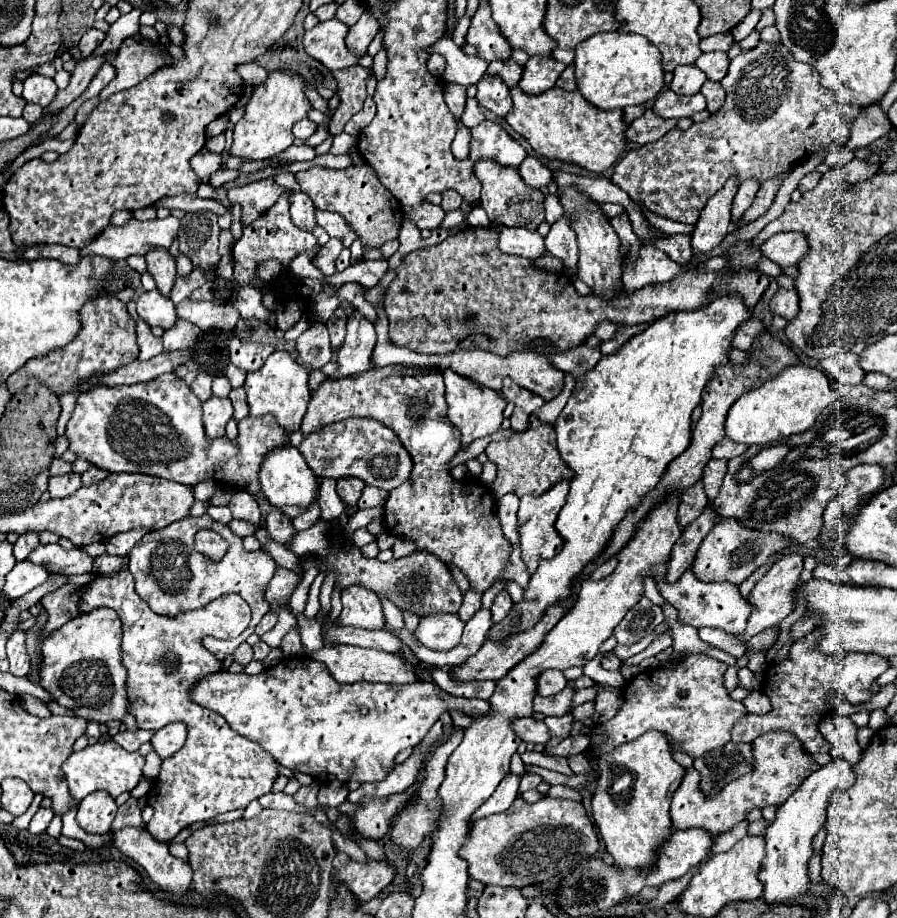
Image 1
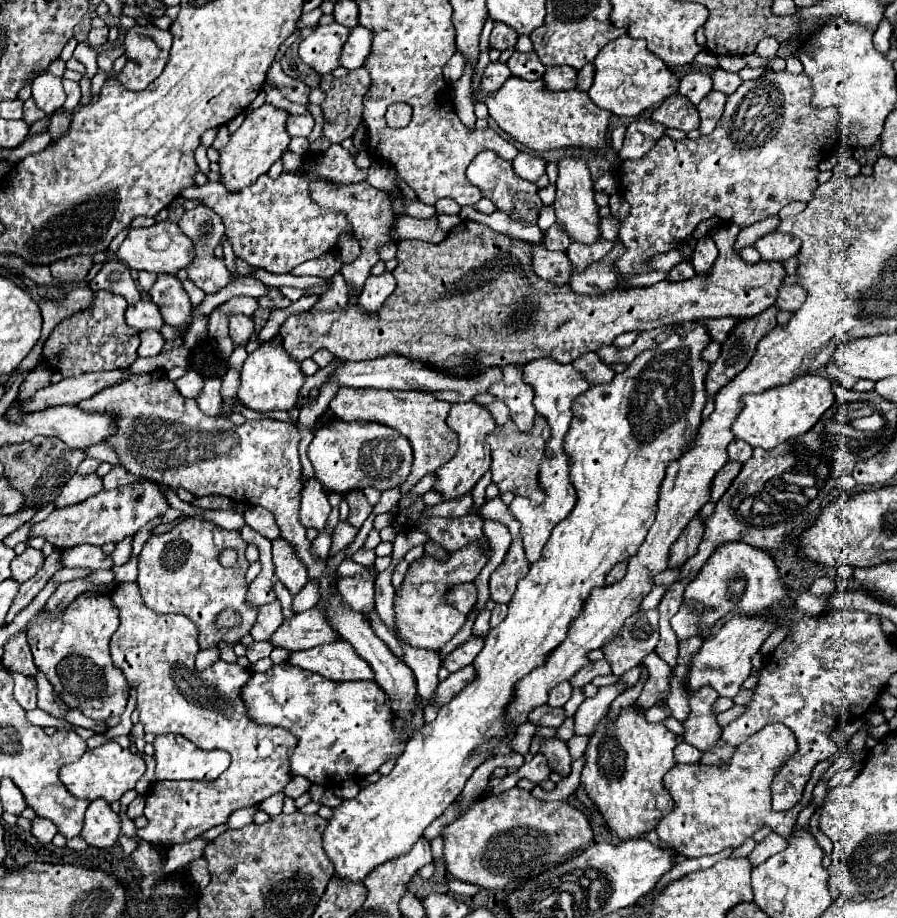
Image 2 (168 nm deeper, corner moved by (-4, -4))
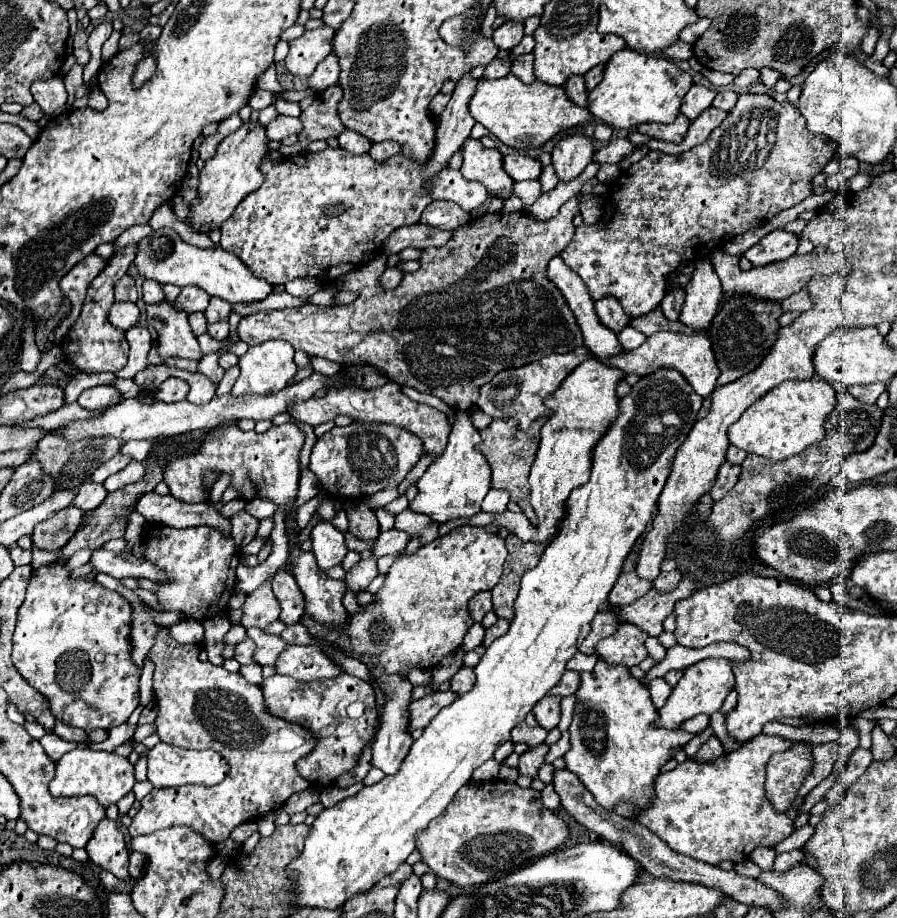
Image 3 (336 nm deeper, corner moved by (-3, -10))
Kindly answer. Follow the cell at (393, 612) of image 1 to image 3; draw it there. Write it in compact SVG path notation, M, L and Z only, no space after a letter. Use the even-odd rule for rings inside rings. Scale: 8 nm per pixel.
M321 520L311 532L311 540L313 540L311 552L321 570L329 570L343 562L347 554L347 546L343 534L335 526Z

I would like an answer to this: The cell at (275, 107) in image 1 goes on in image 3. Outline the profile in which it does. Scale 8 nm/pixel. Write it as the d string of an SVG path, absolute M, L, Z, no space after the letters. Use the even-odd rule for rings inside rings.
M245 122L239 130L231 132L219 146L213 158L209 158L199 172L199 186L197 186L197 200L189 202L189 226L199 234L207 234L221 224L235 212L237 204L257 190L263 184L263 174L259 170L261 160L269 154L265 128L261 124Z

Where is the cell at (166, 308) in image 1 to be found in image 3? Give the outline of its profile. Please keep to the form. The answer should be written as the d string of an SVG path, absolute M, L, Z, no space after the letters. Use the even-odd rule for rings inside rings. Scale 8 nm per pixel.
M115 302L109 312L107 312L107 320L121 330L129 330L137 324L139 320L139 308L133 302Z

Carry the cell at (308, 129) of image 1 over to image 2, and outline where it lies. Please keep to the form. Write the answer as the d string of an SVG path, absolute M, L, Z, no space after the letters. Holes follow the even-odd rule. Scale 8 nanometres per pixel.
M290 116L290 122L286 122L286 130L290 136L304 136L308 138L308 134L314 128L314 118L308 116Z

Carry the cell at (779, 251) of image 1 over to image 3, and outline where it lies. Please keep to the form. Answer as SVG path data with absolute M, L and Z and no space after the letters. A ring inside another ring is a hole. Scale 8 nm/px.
M775 230L767 236L763 236L753 248L749 248L743 256L753 266L767 266L779 260L787 260L795 254L799 244L799 236L787 230Z

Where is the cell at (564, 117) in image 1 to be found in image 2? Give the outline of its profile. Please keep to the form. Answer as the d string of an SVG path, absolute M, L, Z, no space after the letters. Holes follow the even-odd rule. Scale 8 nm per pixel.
M516 76L508 78L498 90L484 100L490 110L490 116L498 122L498 126L508 132L514 140L524 144L534 152L560 150L560 148L584 148L596 154L604 154L608 148L606 132L612 114L594 106L586 92L568 90L568 92L548 92L542 82L528 82Z

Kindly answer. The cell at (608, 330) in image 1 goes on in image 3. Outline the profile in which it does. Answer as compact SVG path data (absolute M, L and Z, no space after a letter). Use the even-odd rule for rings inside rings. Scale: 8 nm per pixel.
M627 326L625 330L621 330L617 338L621 340L621 346L623 346L625 350L635 350L635 348L639 348L639 346L645 342L645 336L643 336L641 332L637 332L633 326Z

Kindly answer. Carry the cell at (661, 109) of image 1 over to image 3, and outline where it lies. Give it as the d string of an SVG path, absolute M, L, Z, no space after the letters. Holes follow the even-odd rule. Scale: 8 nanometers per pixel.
M683 114L677 116L677 120L673 124L641 124L637 126L637 132L641 134L647 134L651 138L659 138L659 140L665 140L665 142L673 142L673 144L679 144L683 138L685 138L685 132L689 128L689 120L685 120Z

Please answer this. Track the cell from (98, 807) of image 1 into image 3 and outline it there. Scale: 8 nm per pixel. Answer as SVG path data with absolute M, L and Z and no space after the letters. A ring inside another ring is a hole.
M105 818L93 832L93 838L89 840L87 848L89 858L101 866L103 870L109 870L119 880L131 880L127 866L129 866L129 852L123 840L121 830L117 828L117 822Z

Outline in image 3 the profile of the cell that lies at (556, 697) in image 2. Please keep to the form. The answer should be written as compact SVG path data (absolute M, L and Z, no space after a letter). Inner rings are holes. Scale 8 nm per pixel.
M545 696L545 698L541 698L541 700L535 704L533 714L535 714L535 720L539 722L541 728L553 730L553 728L559 724L559 716L561 716L559 700L561 700L561 698Z

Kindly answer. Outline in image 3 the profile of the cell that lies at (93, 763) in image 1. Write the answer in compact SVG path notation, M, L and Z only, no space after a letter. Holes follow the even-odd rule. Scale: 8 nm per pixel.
M75 748L57 762L55 778L49 784L49 790L53 796L83 796L91 794L97 798L101 806L117 804L127 792L131 792L135 784L133 776L133 764L127 758L121 758L111 752L97 752L89 748Z

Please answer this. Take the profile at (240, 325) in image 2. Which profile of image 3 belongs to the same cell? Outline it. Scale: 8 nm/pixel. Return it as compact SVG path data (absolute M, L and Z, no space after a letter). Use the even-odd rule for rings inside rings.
M213 296L213 298L209 300L207 310L205 310L205 318L207 318L207 322L227 320L227 318L229 318L229 312L231 312L231 304L225 304L225 300Z

